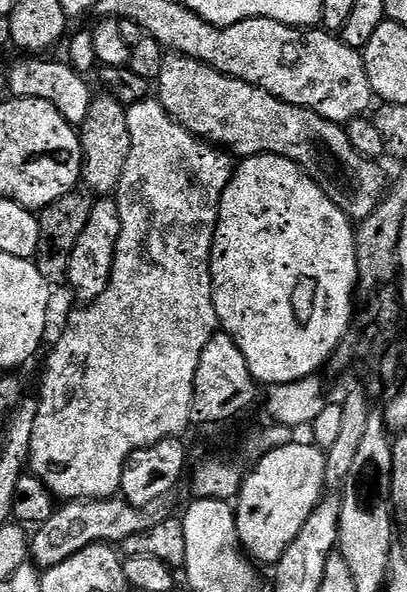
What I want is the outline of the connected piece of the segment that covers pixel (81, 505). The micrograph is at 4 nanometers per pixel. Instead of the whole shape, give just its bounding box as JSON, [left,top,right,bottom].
[28,499,168,569]

